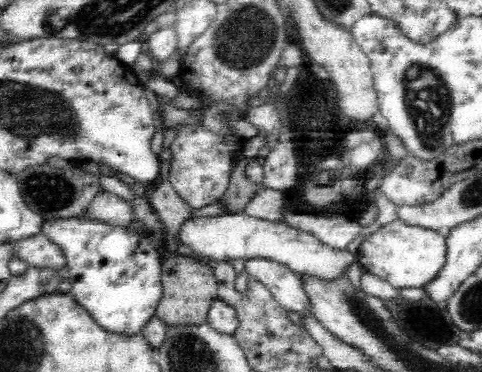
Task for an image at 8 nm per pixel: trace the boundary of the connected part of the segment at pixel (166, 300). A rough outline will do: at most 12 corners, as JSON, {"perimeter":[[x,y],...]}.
{"perimeter":[[193,256],[162,262],[162,295],[141,334],[156,351],[168,327],[207,322],[213,268]]}

